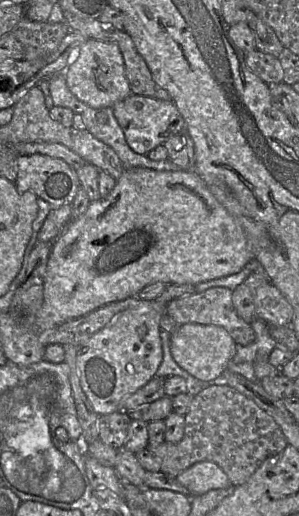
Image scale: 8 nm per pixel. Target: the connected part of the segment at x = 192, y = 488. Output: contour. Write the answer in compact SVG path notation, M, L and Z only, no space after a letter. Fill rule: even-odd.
M212 461L193 464L177 476L178 482L188 489L191 496L200 496L213 489L231 486L226 473Z

